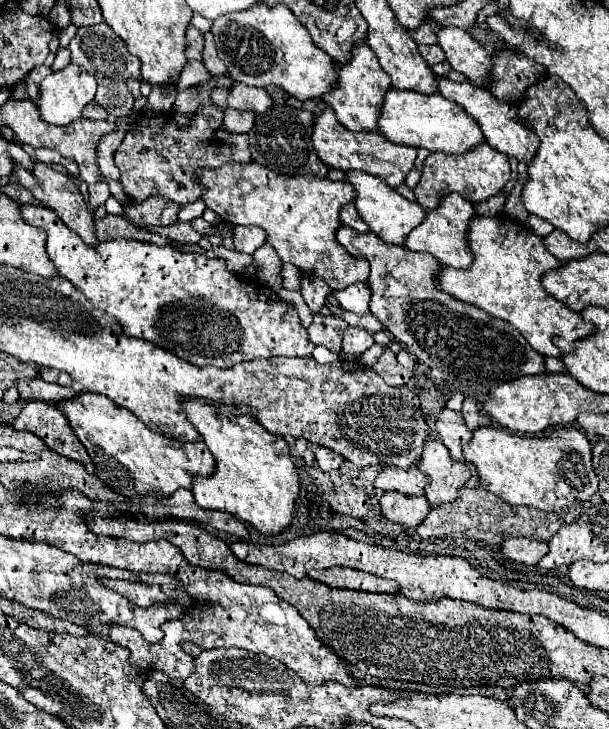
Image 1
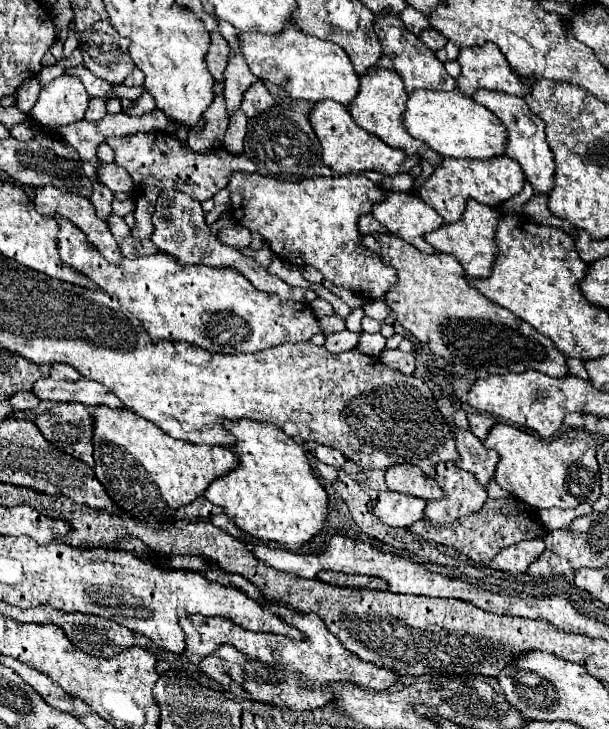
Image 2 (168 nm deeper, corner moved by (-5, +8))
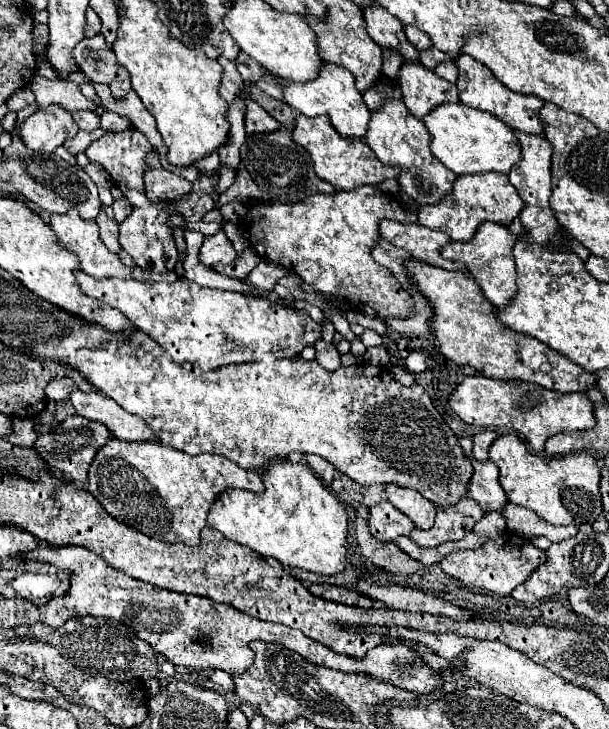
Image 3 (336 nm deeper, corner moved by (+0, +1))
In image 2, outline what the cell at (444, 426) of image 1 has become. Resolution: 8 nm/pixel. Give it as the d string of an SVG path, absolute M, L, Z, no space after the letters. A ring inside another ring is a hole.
M456 428L454 432L454 440L456 440L456 450L460 454L458 466L472 472L478 482L482 486L488 484L488 480L492 478L496 464L498 464L498 454L494 450L488 450L482 446L482 442L468 430L464 428Z

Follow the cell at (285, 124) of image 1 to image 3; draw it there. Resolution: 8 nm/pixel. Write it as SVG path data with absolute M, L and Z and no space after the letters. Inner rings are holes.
M279 129L275 133L249 135L241 145L241 165L235 177L235 183L229 191L218 198L215 210L219 210L227 201L261 201L261 203L291 203L303 201L315 193L331 195L335 187L331 183L321 181L313 171L313 161L309 153L291 141L289 129Z

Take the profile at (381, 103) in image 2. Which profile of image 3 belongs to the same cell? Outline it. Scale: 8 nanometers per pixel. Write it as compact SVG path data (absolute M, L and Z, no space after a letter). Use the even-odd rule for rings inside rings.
M387 101L381 109L373 111L369 131L367 131L367 145L375 151L377 159L385 165L397 165L403 171L397 177L397 183L405 195L409 195L417 207L439 203L447 193L451 193L455 173L451 173L447 167L443 167L429 149L429 135L423 127L421 119L415 119L403 101Z

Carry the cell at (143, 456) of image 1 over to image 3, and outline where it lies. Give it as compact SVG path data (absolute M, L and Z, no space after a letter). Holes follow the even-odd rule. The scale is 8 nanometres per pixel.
M113 439L101 447L89 469L89 491L109 511L111 517L141 531L147 537L169 543L181 541L187 545L199 545L199 533L203 527L207 527L207 513L225 489L247 489L253 493L263 493L263 481L257 471L245 471L221 455L203 453L199 457L191 457L163 443L129 443L121 439Z

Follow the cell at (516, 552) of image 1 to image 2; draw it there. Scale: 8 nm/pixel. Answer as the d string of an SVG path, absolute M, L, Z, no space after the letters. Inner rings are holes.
M542 538L526 540L526 542L504 548L500 554L496 554L492 558L492 562L488 566L494 568L494 570L510 572L510 574L520 574L520 572L526 572L530 562L536 560L542 554L542 550L544 550Z

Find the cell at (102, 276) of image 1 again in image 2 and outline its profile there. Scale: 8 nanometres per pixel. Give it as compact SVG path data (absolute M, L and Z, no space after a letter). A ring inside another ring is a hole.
M56 216L60 232L58 232L58 250L60 258L88 276L92 282L98 284L100 290L108 292L112 298L120 302L122 308L132 312L144 326L144 330L150 334L152 340L182 340L190 342L194 346L200 346L210 352L222 352L222 354L240 354L240 352L258 352L266 350L278 344L286 342L306 342L314 334L320 334L318 320L314 318L308 304L300 302L286 302L278 296L272 296L270 292L260 292L254 288L254 284L240 272L232 268L200 268L200 264L186 264L182 266L176 258L156 252L148 256L136 256L136 258L122 258L122 264L108 264L92 244L88 244L88 238L80 228L76 228L70 220L60 220Z

